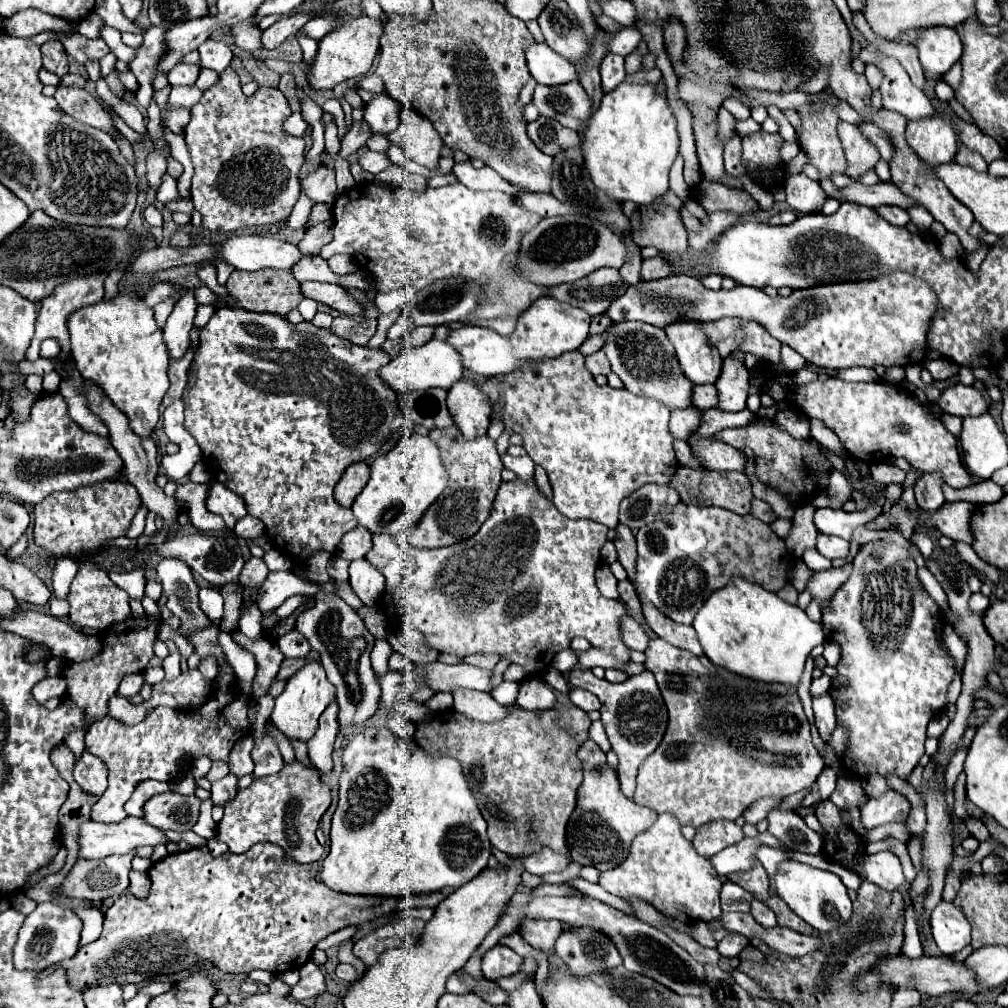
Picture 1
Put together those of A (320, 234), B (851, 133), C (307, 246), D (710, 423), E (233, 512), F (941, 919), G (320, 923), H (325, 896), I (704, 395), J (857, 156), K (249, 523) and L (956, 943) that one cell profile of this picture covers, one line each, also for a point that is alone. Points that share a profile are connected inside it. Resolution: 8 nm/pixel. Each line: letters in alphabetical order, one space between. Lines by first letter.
A C
B J
D
E
F L
G H
I
K

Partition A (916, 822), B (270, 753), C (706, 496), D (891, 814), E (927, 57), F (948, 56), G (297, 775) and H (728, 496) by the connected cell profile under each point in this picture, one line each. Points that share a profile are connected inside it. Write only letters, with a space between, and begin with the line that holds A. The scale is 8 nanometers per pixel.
A
B
C H
D
E F
G

